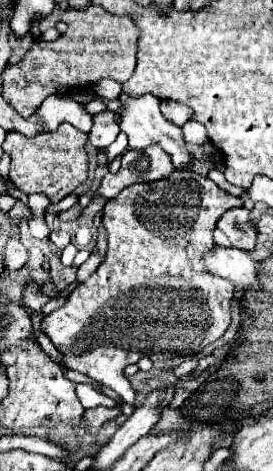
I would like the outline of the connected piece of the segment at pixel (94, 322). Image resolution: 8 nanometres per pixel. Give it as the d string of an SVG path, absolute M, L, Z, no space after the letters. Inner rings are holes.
M177 169L165 179L129 185L115 199L109 199L103 209L103 229L109 245L103 263L85 283L77 285L67 303L47 315L41 325L41 331L53 341L59 353L63 353L65 365L71 371L79 371L103 383L119 393L125 403L133 405L135 393L123 377L127 365L137 363L141 357L163 363L175 355L197 355L209 343L217 341L231 323L229 301L235 287L233 283L207 273L201 265L201 255L213 247L217 217L231 207L243 207L243 199L227 193L209 177ZM163 289L177 289L177 297L165 295Z

